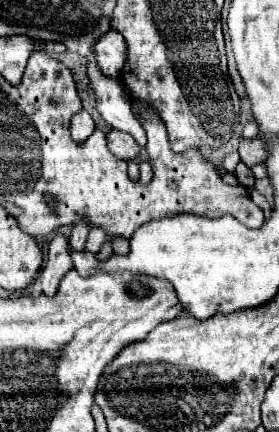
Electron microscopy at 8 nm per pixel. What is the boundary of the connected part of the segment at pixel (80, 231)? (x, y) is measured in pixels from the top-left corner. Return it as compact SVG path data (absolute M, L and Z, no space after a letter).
M77 222L77 224L73 224L71 236L69 236L71 248L73 248L73 250L83 250L83 248L85 248L87 234L89 234L89 224L87 224L87 222Z

